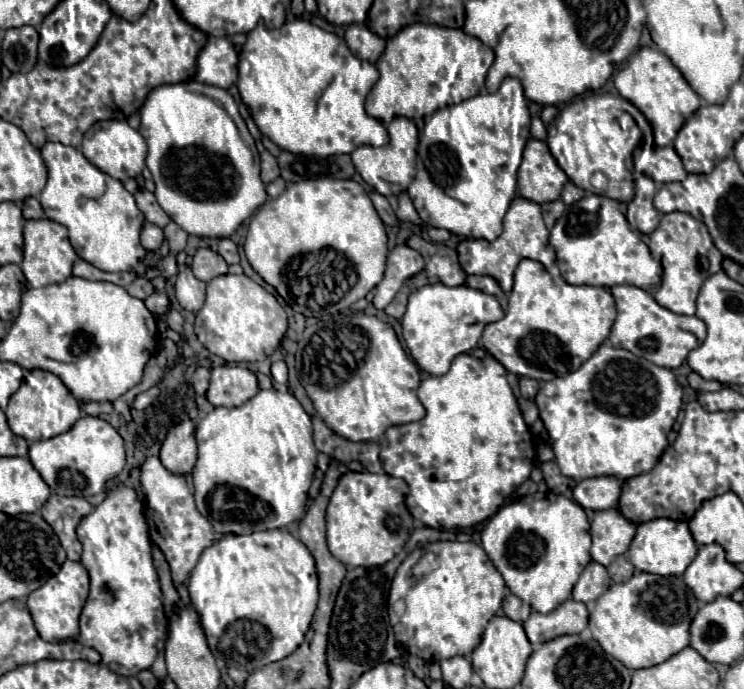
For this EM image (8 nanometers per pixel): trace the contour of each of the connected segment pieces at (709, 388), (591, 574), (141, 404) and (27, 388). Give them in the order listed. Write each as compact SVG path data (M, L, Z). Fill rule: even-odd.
M691 372L691 374L687 376L687 380L689 380L689 386L691 386L693 390L697 390L697 392L715 392L715 390L723 388L723 384L721 384L721 382L705 380L705 378L701 378L701 376L699 376L699 374L695 374L695 372Z
M589 562L573 588L573 600L585 602L585 604L593 602L609 588L609 584L611 580L605 566L601 566L599 562Z
M155 384L153 388L149 388L149 390L141 392L141 394L137 394L131 406L133 406L135 410L145 410L145 408L147 408L147 406L149 406L149 404L151 404L151 402L157 398L157 396L159 396L159 386Z
M25 370L25 380L21 388L11 396L5 414L11 430L29 442L49 440L51 436L59 436L67 432L67 428L71 428L75 420L81 418L79 402L75 400L75 396L55 374L45 370Z

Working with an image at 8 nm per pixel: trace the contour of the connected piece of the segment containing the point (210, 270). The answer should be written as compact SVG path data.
M199 248L193 256L191 268L193 268L195 276L199 276L199 280L203 280L203 282L209 282L221 274L227 274L225 260L211 248Z

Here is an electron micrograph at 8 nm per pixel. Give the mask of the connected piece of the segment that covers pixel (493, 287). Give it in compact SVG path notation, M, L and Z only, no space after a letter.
M467 276L465 286L475 288L475 290L481 290L481 292L487 292L487 294L491 294L491 296L499 296L499 300L505 298L505 294L501 292L499 284L497 284L491 276Z

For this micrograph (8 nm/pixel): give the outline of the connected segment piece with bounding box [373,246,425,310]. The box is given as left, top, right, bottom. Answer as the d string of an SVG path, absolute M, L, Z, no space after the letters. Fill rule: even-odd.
M395 246L387 256L387 270L383 280L375 288L373 306L377 310L383 310L399 292L403 282L417 272L421 272L425 266L421 254L417 250L411 250L409 246Z

